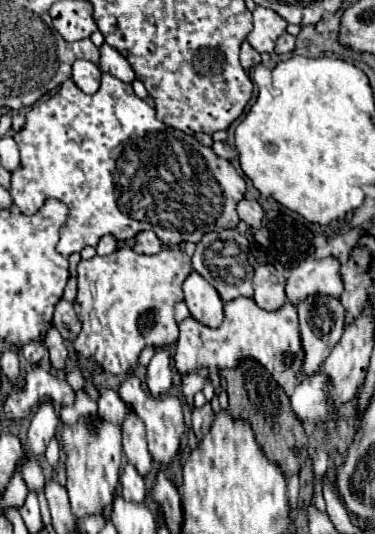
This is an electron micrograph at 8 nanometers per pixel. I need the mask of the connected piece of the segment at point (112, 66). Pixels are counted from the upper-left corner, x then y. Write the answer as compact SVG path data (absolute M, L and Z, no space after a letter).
M107 44L101 46L101 62L99 62L99 68L101 68L101 72L113 74L115 78L123 80L125 84L131 84L135 80L135 72L129 66L129 62L115 48L111 48Z

